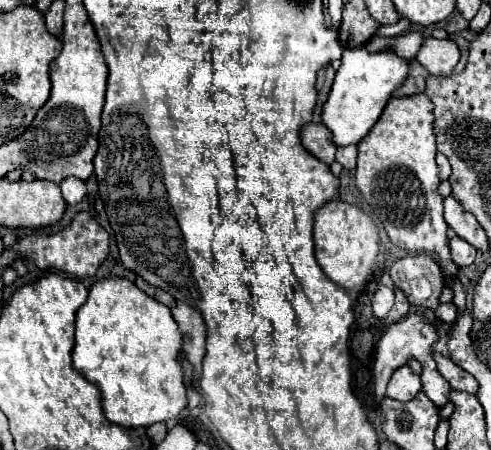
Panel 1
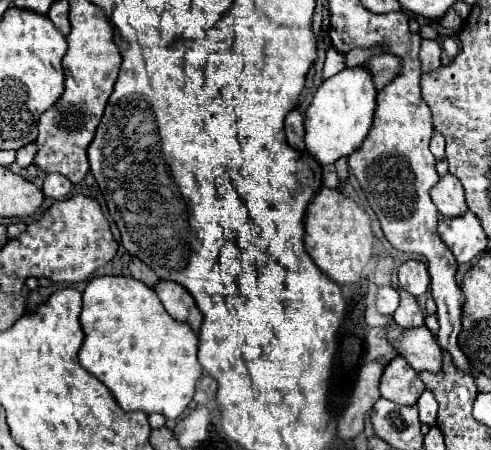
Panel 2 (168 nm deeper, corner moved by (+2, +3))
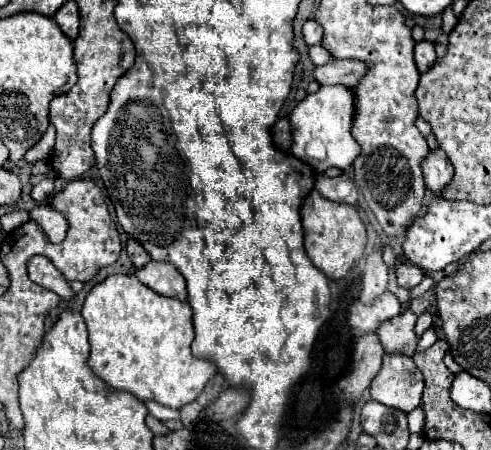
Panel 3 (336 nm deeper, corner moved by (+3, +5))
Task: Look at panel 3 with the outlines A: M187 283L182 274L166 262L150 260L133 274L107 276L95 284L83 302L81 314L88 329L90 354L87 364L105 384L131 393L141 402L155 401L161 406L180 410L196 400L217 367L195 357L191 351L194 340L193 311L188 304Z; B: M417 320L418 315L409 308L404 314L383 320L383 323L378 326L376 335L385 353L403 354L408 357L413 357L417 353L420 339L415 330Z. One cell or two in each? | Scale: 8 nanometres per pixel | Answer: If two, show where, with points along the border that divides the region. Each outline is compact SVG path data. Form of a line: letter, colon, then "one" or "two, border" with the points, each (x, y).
A: two, border (133, 275), (161, 295), (187, 303)
B: one

